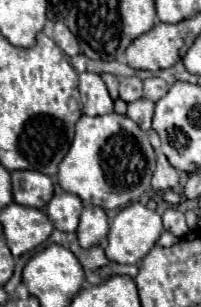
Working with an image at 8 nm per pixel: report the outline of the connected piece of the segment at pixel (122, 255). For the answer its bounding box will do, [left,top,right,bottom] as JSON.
[106,203,162,263]

